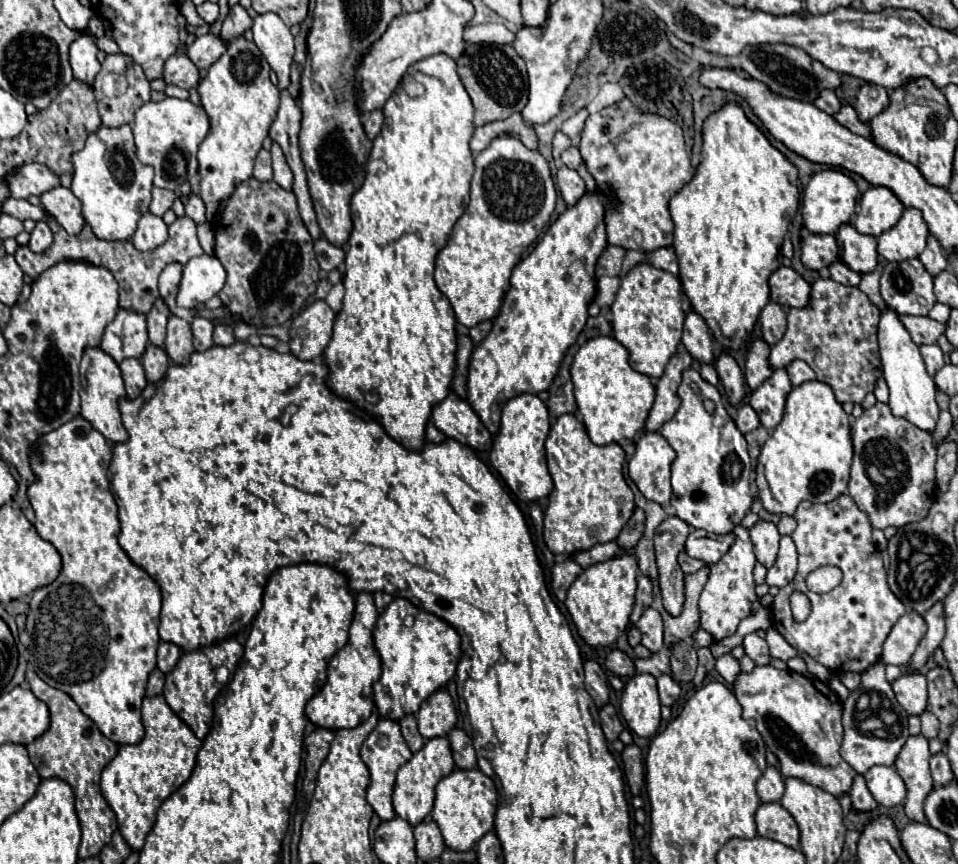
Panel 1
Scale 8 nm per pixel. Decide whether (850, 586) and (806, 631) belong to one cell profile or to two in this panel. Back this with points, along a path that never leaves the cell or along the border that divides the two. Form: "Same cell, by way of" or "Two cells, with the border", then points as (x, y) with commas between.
Same cell, by way of (830, 608)

